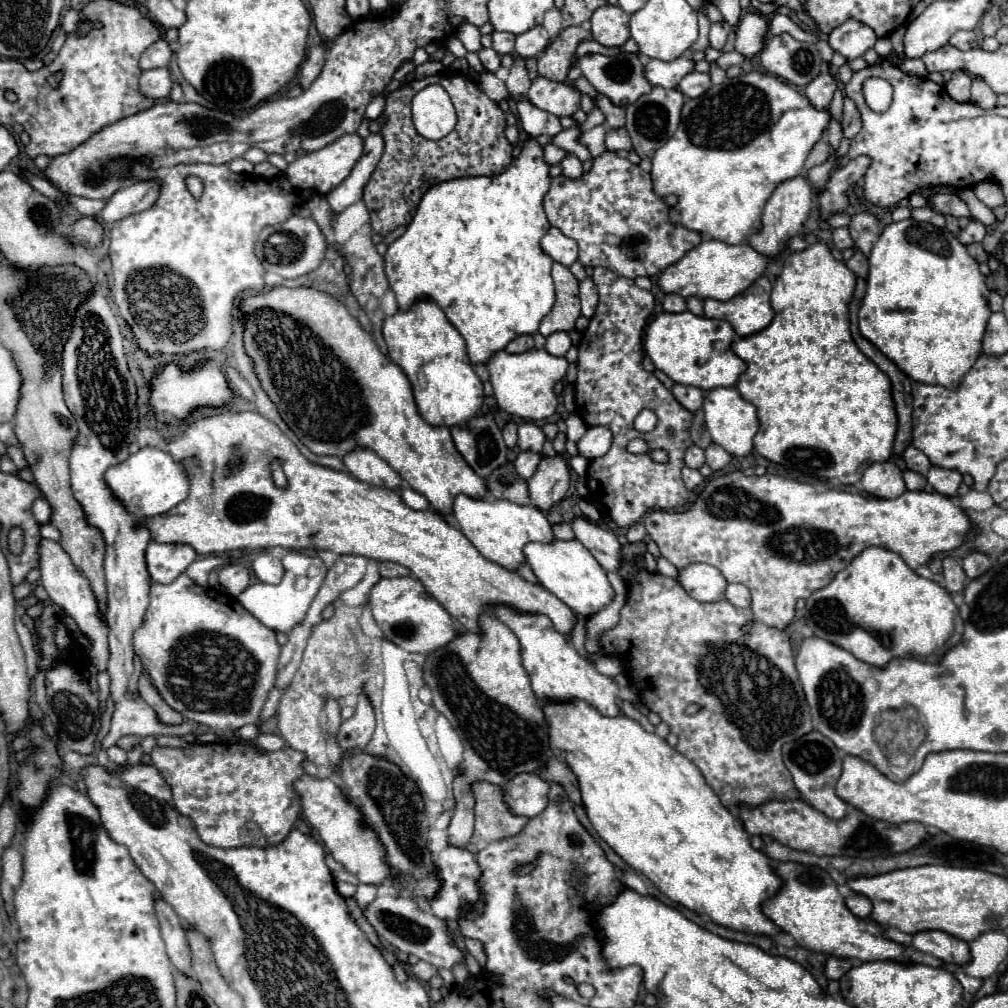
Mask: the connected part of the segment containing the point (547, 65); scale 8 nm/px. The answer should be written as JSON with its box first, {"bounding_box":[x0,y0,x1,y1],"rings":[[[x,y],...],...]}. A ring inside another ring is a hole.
{"bounding_box":[537,26,591,82],"rings":[[[569,26],[565,28],[541,54],[537,70],[539,76],[545,76],[555,82],[567,80],[567,70],[571,68],[571,58],[575,54],[575,48],[579,42],[591,40],[591,32],[581,26]]]}

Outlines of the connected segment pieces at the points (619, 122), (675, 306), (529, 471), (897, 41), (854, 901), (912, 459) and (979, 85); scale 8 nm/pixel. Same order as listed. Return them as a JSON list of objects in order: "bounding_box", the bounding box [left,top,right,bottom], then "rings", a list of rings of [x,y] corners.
[{"bounding_box":[595,94,625,128],"rings":[[[597,94],[595,96],[595,106],[605,114],[605,124],[609,128],[621,128],[625,124],[625,108],[615,106],[607,96]]]},{"bounding_box":[663,294,687,312],"rings":[[[665,294],[663,308],[667,312],[685,312],[687,310],[687,304],[685,304],[685,298],[679,296],[679,294]]]},{"bounding_box":[515,450,541,478],"rings":[[[529,450],[527,452],[519,452],[517,458],[515,458],[517,474],[523,476],[523,478],[531,478],[535,468],[537,468],[537,464],[539,464],[539,460],[541,460],[541,454],[537,454],[537,452],[529,452]]]},{"bounding_box":[889,26,905,58],"rings":[[[899,26],[895,32],[889,34],[889,40],[893,42],[893,50],[903,58],[903,34],[905,34],[905,26]]]},{"bounding_box":[845,894,871,918],"rings":[[[853,894],[853,896],[845,898],[845,904],[857,918],[867,918],[871,914],[871,902],[865,896]]]},{"bounding_box":[903,446,931,474],"rings":[[[907,446],[903,452],[903,460],[907,464],[909,470],[915,470],[919,474],[927,474],[931,468],[931,462],[927,460],[927,456],[923,456],[923,452],[919,452],[915,446]]]},{"bounding_box":[971,78,997,108],"rings":[[[975,78],[971,84],[971,102],[975,102],[981,108],[995,108],[997,96],[983,80]]]}]

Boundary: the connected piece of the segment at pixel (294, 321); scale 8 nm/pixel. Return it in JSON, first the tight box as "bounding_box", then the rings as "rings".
{"bounding_box":[239,286,487,512],"rings":[[[275,286],[267,292],[267,298],[243,298],[239,312],[245,320],[245,352],[253,360],[253,370],[263,390],[271,402],[279,406],[277,410],[285,424],[313,454],[341,458],[351,452],[351,448],[371,448],[399,472],[413,490],[421,492],[437,512],[451,512],[457,494],[481,498],[487,492],[483,478],[479,478],[463,456],[459,456],[457,448],[453,448],[449,428],[431,426],[419,416],[405,372],[377,348],[371,332],[367,332],[337,298],[307,286]]]}

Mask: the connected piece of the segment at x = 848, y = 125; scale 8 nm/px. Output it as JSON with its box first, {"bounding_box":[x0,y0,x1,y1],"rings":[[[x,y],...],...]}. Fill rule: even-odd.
{"bounding_box":[843,98,861,138],"rings":[[[845,98],[845,110],[843,110],[843,136],[853,138],[861,130],[861,114],[851,98]]]}

